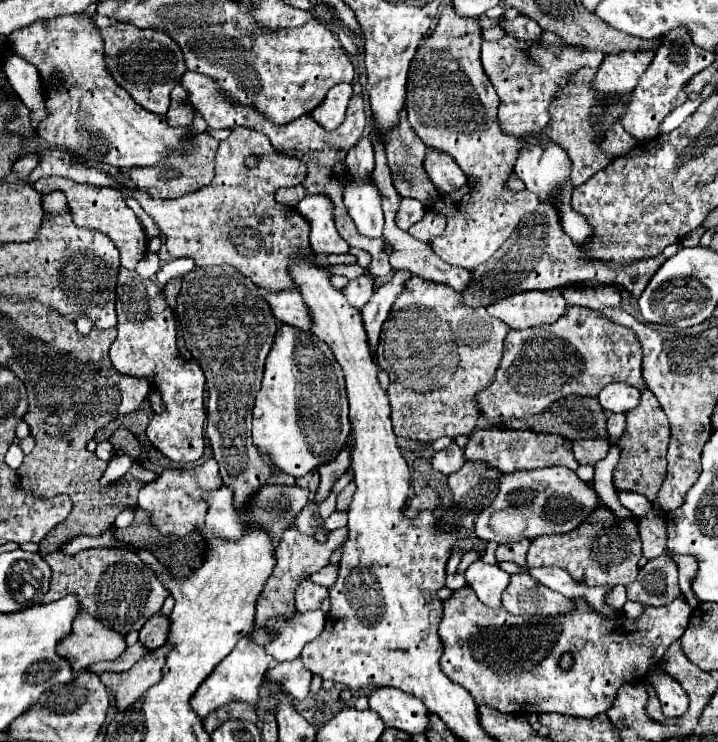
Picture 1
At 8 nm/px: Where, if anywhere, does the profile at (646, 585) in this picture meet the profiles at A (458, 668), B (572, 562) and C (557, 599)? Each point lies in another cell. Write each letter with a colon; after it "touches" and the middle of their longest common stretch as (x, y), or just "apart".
A: touches (665, 604)
B: touches (635, 578)
C: apart

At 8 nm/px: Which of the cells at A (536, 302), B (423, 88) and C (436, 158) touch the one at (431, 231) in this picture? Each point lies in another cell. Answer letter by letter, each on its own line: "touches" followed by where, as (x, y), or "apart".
A: apart
B: touches (444, 223)
C: apart

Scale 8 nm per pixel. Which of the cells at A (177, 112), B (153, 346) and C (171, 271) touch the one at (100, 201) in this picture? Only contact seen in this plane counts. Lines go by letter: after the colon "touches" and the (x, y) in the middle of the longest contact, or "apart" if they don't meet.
A: apart
B: touches (127, 268)
C: apart

